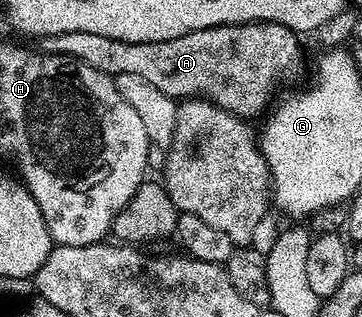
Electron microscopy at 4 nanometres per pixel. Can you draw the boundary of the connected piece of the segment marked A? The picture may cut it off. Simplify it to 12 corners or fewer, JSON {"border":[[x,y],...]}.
{"border":[[281,24],[201,28],[177,40],[97,32],[42,39],[176,100],[244,120],[302,72]]}

